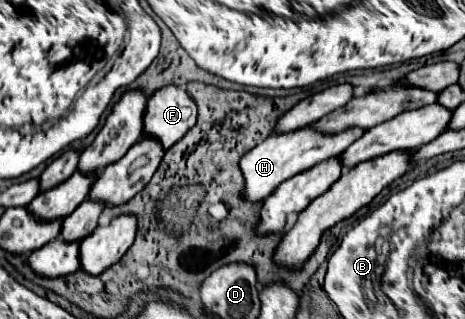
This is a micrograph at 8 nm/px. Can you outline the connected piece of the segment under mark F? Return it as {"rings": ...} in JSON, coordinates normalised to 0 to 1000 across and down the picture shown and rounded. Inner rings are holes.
{"rings":[[[357,270],[314,326],[305,364],[305,433],[331,426],[348,464],[374,458],[422,382],[422,332],[391,270]]]}

